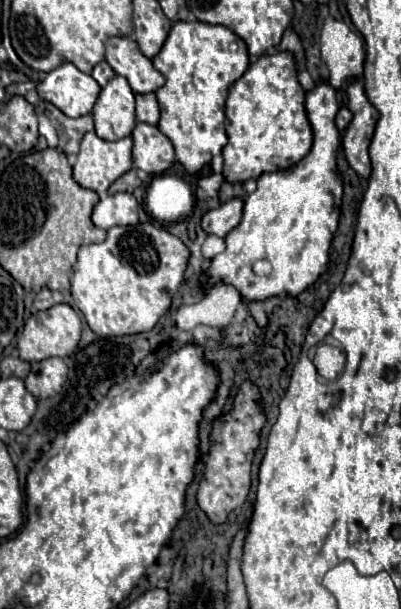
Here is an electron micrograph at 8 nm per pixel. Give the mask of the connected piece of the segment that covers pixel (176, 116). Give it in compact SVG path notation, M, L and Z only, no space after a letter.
M176 22L158 52L152 58L154 68L164 74L166 84L156 92L160 104L158 130L170 138L176 160L186 172L196 174L228 142L224 130L224 102L230 86L246 72L250 58L246 44L226 26L204 22Z

